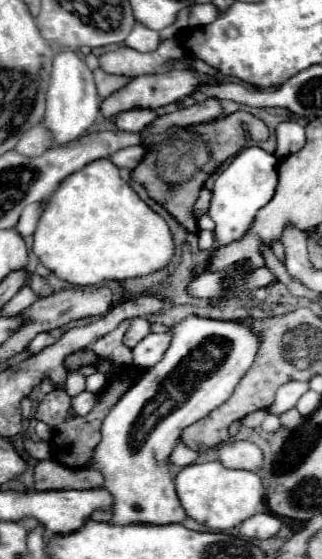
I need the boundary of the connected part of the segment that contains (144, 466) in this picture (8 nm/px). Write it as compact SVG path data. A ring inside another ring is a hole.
M188 317L174 325L174 339L164 359L154 365L106 415L102 425L102 441L94 451L90 469L104 473L104 487L114 495L114 515L110 523L148 523L148 525L170 525L182 523L188 515L184 513L180 499L174 489L174 481L168 471L168 455L180 439L180 431L202 417L206 417L214 407L222 405L232 393L242 375L252 365L258 351L258 337L246 325L230 321L210 321Z

